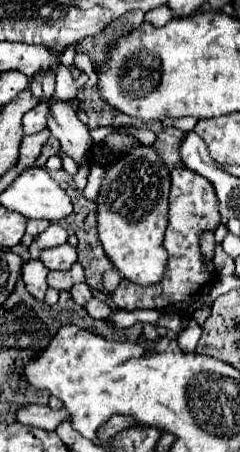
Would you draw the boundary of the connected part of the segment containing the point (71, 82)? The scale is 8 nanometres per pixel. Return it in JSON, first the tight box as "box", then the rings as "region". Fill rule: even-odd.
{"box":[51,65,83,103],"region":[[[59,65],[55,69],[55,73],[57,73],[57,89],[55,89],[55,95],[51,97],[51,101],[55,103],[55,101],[69,101],[69,99],[73,99],[83,83],[79,83],[79,79],[75,79],[65,65]]]}

